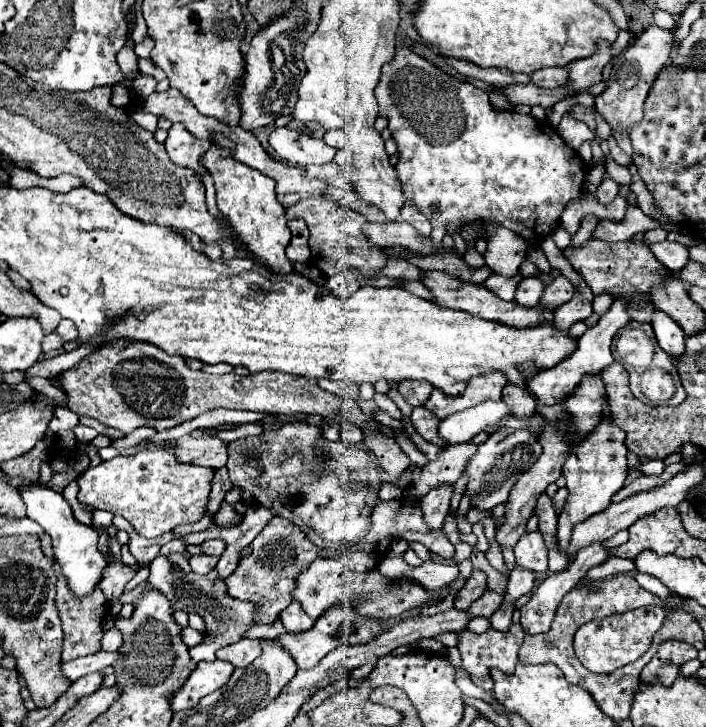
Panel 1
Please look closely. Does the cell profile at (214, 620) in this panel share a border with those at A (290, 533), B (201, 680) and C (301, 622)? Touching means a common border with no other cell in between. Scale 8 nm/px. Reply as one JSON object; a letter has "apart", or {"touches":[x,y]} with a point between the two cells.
{"A":{"touches":[242,599]},"B":{"touches":[206,660]},"C":"apart"}

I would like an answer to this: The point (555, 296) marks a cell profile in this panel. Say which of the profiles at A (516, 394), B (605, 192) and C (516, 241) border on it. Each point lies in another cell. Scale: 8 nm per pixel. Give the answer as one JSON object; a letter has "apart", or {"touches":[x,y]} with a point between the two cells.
{"A":"apart","B":"apart","C":"apart"}

